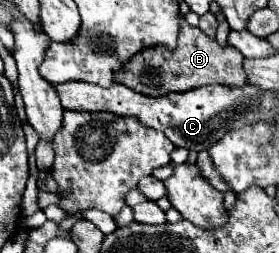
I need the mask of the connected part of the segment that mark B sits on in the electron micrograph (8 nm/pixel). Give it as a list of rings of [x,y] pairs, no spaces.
[[[185,21],[181,25],[179,33],[179,45],[175,51],[169,51],[165,47],[153,47],[145,49],[131,57],[129,63],[123,67],[123,71],[117,75],[117,83],[123,83],[125,87],[143,93],[143,95],[167,95],[171,91],[191,91],[195,87],[203,85],[235,85],[241,87],[247,83],[243,73],[243,55],[233,49],[225,47],[221,49],[215,39],[207,37],[199,27],[189,27]]]

